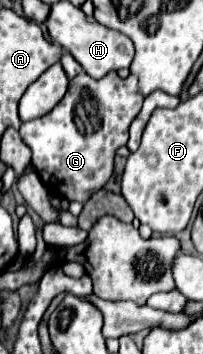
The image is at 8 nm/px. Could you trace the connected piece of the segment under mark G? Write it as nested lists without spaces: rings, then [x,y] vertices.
[[[85,72],[69,80],[65,96],[59,104],[41,118],[23,122],[19,128],[21,140],[31,148],[31,162],[49,194],[87,202],[93,192],[113,176],[115,150],[127,144],[127,128],[139,114],[143,96],[137,88],[137,78],[129,74],[121,78],[109,72],[103,78],[91,78]]]

